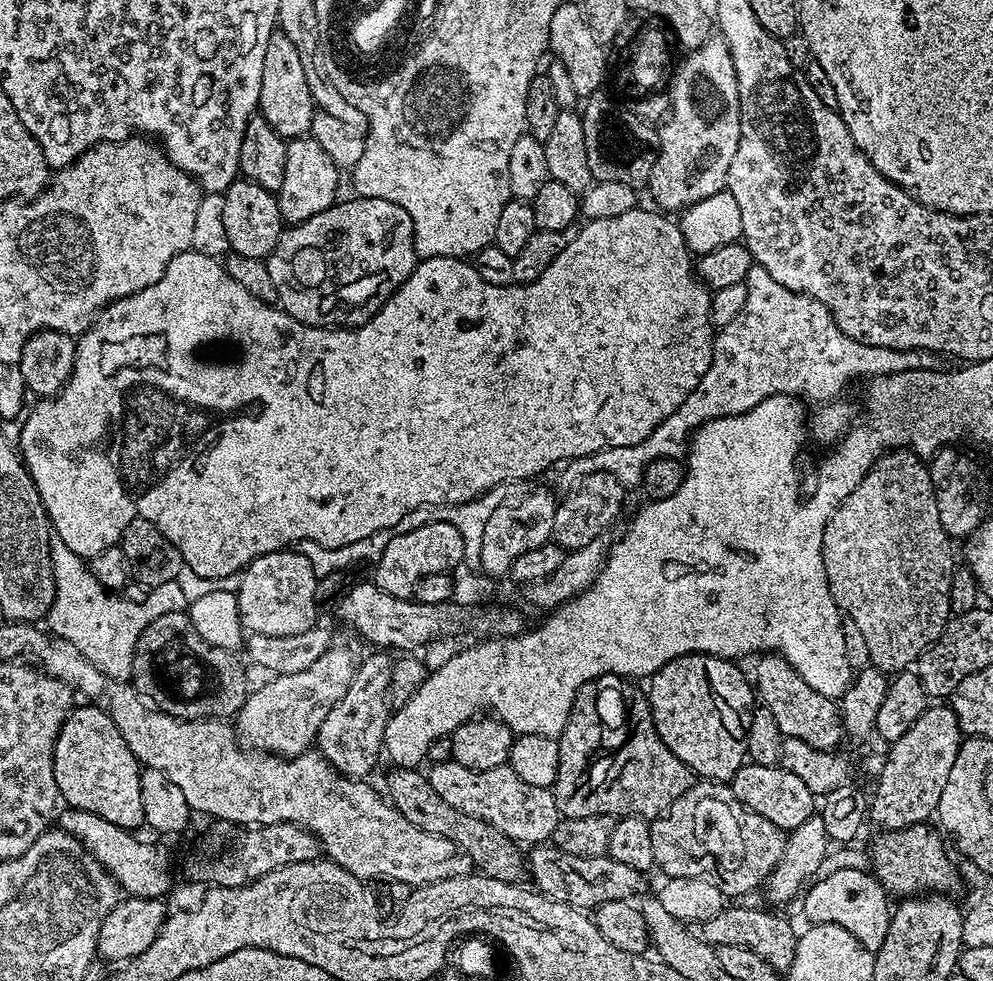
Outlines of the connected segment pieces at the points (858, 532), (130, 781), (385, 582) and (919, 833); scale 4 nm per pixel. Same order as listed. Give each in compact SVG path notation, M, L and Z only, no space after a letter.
M911 450L885 451L826 522L822 534L822 562L826 566L830 594L841 613L850 614L862 630L869 650L869 665L877 671L885 674L905 671L915 665L917 658L944 632L952 616L951 543L938 514L929 465Z
M85 703L85 708L73 707L68 713L68 719L60 727L60 734L56 739L54 750L54 778L60 791L60 800L68 808L86 810L90 814L98 814L98 818L106 818L106 822L114 822L114 826L137 830L144 828L144 803L142 802L142 782L140 774L142 765L135 754L126 744L122 730L114 724L114 718L105 709L95 703Z
M439 518L426 522L417 528L411 528L406 534L392 535L382 558L375 561L376 576L374 582L386 594L394 598L409 599L415 593L418 582L426 574L448 572L462 564L464 560L464 543L462 536L453 524Z
M927 823L912 824L908 828L884 830L870 847L870 872L889 897L916 898L921 894L948 894L956 884L958 868L952 865L944 849L945 837Z

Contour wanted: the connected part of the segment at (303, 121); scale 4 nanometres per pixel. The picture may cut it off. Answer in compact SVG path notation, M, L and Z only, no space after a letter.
M273 32L266 46L266 59L262 65L259 115L264 116L270 126L274 126L279 136L289 141L307 137L311 133L312 120L317 111L310 94L310 86L306 82L306 70L302 70L302 58L298 58L298 49L294 42L290 42L290 38L286 38L284 32Z

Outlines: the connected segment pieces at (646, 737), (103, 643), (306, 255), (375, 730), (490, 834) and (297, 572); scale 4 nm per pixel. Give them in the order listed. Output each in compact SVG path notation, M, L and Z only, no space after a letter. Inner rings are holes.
M608 676L608 692L612 692L612 694L616 694L618 696L618 700L616 700L616 704L622 704L622 706L618 706L618 708L614 708L614 714L616 714L616 710L642 710L642 712L638 712L638 716L636 716L636 724L634 724L634 728L636 728L636 732L634 732L634 736L632 736L632 740L630 740L630 744L628 744L628 764L618 764L614 770L612 770L612 778L608 778L608 782L606 782L606 802L590 802L590 798L588 794L580 794L578 800L564 800L564 808L561 810L561 817L569 816L570 818L590 818L591 816L610 816L613 818L619 818L622 816L643 816L645 818L655 818L660 815L661 812L664 811L665 808L668 808L674 800L677 800L679 796L682 794L686 794L686 790L691 788L694 783L694 773L691 772L686 765L683 764L678 758L674 758L674 754L671 750L666 747L666 745L662 742L662 738L656 732L656 727L654 726L654 722L652 721L652 709L648 706L648 698L647 695L643 691L640 692L635 688L635 683L629 682L627 679L624 679L621 676Z
M57 539L52 541L52 569L56 579L56 597L46 617L46 624L52 627L51 635L74 645L77 653L80 653L103 676L111 680L131 681L136 647L138 646L138 640L142 638L142 632L156 618L162 618L164 614L170 614L171 612L183 612L190 604L190 596L184 593L183 583L174 580L151 589L148 597L141 604L126 601L120 594L113 594L102 587L98 578L94 578L94 574L88 569L85 557L74 554L74 550L70 550L61 540Z
M356 196L351 199L352 200L341 199L339 202L331 204L326 210L322 210L322 214L314 214L310 218L303 220L300 224L285 227L284 231L280 233L274 250L267 258L266 263L270 270L270 278L274 281L274 290L276 291L279 307L283 308L288 315L293 316L298 322L312 324L316 328L357 329L370 318L374 318L374 314L378 314L381 306L399 290L402 282L406 282L406 278L410 278L410 274L416 269L418 263L418 257L416 255L416 235L412 232L412 219L410 218L410 214L406 214L406 210L402 210L402 206L398 206L394 202L383 200L382 198Z
M388 654L370 656L355 665L352 681L342 698L326 714L326 722L316 735L315 747L321 756L343 776L367 777L367 772L376 764L376 759L385 751L384 731L390 719L388 687L392 681L393 657Z
M393 767L388 776L388 792L391 803L401 816L405 816L414 826L426 830L430 834L450 836L452 840L468 855L469 861L476 864L481 873L493 876L495 880L501 880L507 884L520 882L526 876L526 860L520 851L521 845L508 836L503 836L498 829L490 826L485 820L479 820L473 816L461 816L457 814L428 784L428 777L423 771L410 768Z
M281 550L254 558L239 577L240 588L236 592L241 625L249 633L267 636L302 634L310 630L317 623L317 579L314 566L310 566L303 551Z

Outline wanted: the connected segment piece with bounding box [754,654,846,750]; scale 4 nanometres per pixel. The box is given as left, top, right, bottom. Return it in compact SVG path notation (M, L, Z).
M764 654L756 662L754 692L759 703L773 714L781 737L793 736L821 750L835 749L835 744L845 739L842 712L833 697L818 694L818 690L806 683L781 656Z

